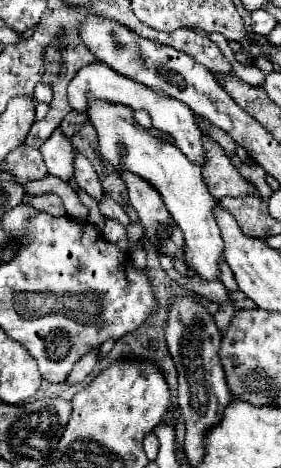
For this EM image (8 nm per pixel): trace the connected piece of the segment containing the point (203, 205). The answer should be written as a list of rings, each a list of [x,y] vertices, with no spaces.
[[[87,96],[87,116],[91,120],[91,124],[97,130],[99,136],[99,152],[101,158],[115,170],[115,172],[131,172],[143,180],[147,180],[163,198],[169,214],[173,216],[173,220],[177,222],[177,226],[183,230],[185,236],[185,260],[189,264],[189,268],[199,274],[205,280],[217,280],[219,270],[217,270],[217,262],[223,258],[223,240],[219,236],[219,228],[215,222],[215,198],[209,194],[203,176],[201,176],[201,168],[195,168],[195,164],[191,164],[187,160],[187,156],[183,156],[183,152],[163,140],[157,140],[157,136],[141,126],[137,126],[135,118],[133,118],[133,110],[125,104],[113,104],[113,102],[105,102],[105,100],[95,100],[93,96]]]

